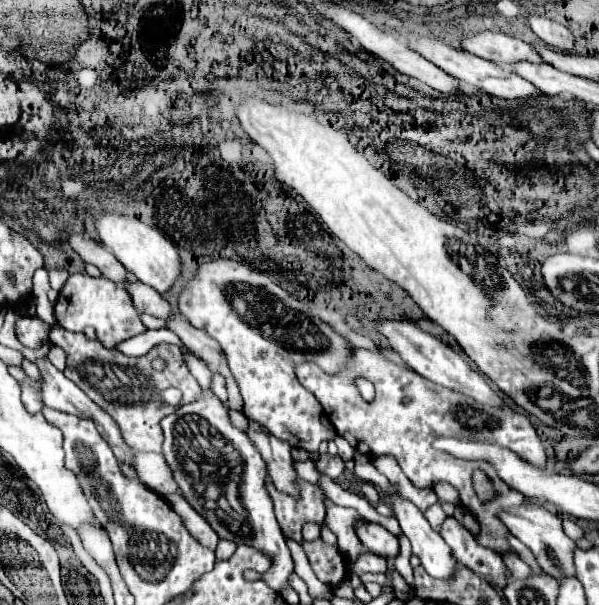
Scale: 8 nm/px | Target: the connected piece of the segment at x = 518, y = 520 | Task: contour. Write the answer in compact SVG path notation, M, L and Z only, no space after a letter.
M528 503L516 507L516 509L508 509L508 511L502 511L500 515L504 519L504 523L508 525L510 533L514 537L518 537L536 557L538 565L550 575L554 577L556 581L560 579L566 579L566 577L576 577L576 569L574 569L574 551L576 551L576 543L564 533L562 529L562 519L560 515L548 511L546 507L538 505L538 507L532 507Z

